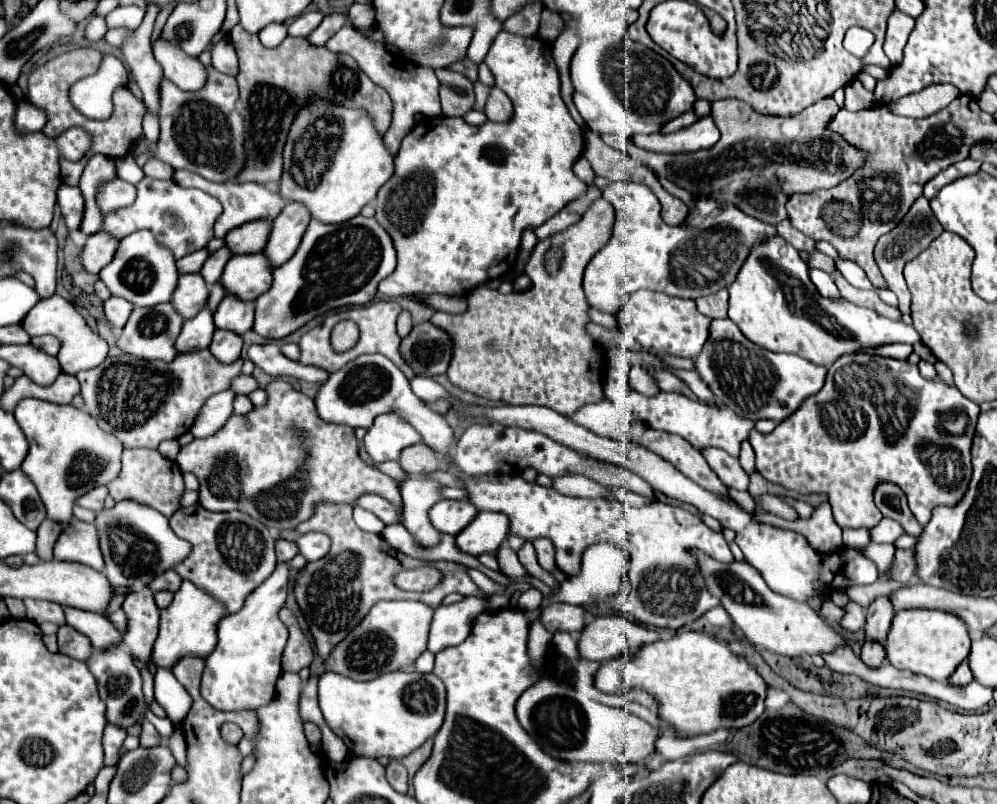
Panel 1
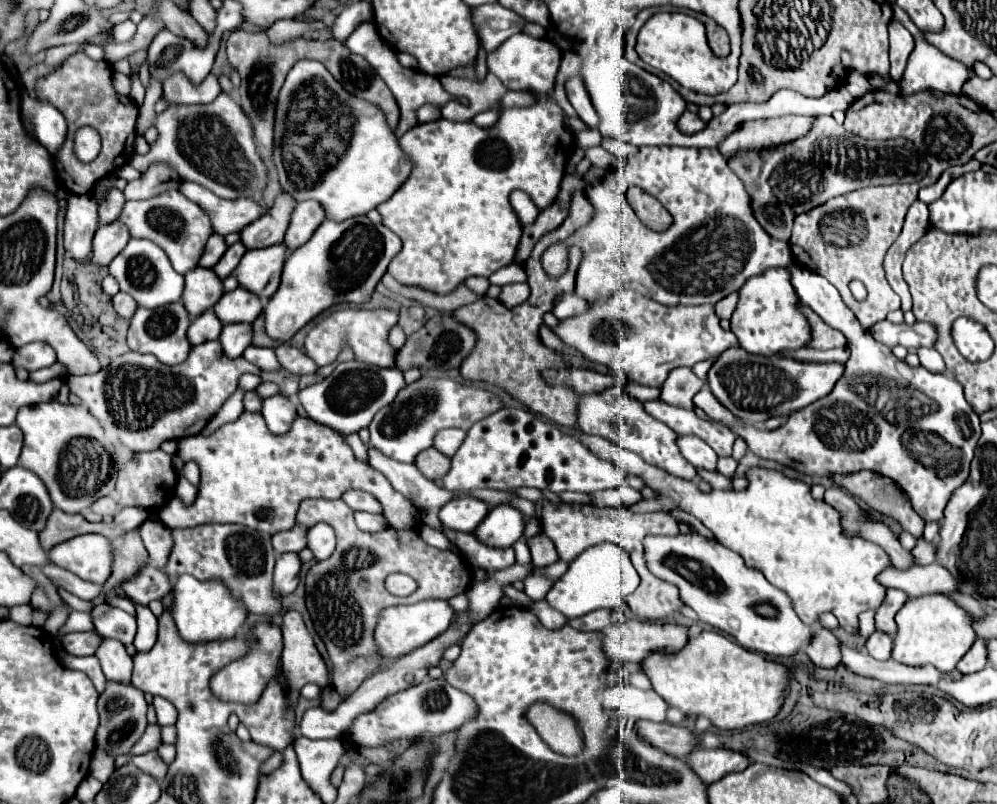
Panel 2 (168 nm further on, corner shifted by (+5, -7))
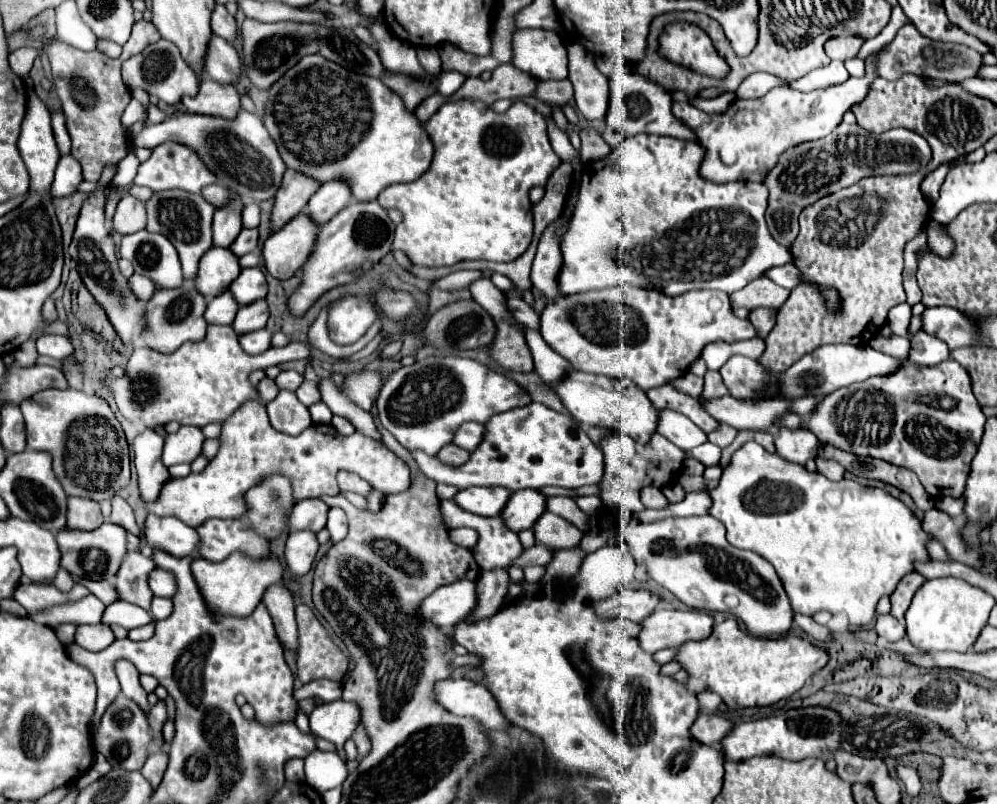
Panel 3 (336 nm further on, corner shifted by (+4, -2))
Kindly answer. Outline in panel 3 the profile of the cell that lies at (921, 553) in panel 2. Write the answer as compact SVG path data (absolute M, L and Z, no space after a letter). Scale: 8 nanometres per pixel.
M929 509L929 511L925 511L925 517L923 517L921 525L937 541L941 541L941 545L945 547L945 551L951 559L961 561L965 565L979 565L977 551L975 549L967 551L967 547L961 539L961 529L955 527L955 521L949 515L945 515L939 509Z

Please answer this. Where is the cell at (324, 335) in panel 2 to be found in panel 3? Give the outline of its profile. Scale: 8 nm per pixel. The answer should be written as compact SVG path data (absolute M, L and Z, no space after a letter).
M331 305L329 307L325 307L325 309L321 309L321 313L319 313L319 317L315 319L315 323L311 325L311 329L309 329L309 333L307 333L307 339L309 339L309 345L313 347L313 349L319 349L319 351L323 351L325 355L329 355L329 357L335 357L335 359L345 359L345 357L349 357L349 355L353 355L353 353L357 353L359 349L363 349L377 333L379 333L379 329L381 329L381 323L379 321L375 321L375 325L357 341L357 343L353 343L353 345L335 345L331 339L329 339L329 333L327 333L327 313L329 313L329 309L331 309Z

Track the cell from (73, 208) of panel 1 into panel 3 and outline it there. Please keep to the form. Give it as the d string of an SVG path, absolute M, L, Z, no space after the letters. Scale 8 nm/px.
M117 164L107 165L103 170L100 178L100 184L95 191L89 193L89 197L83 201L83 207L79 211L77 217L77 225L75 225L75 233L73 233L73 241L69 245L69 255L71 259L77 263L77 271L83 277L83 283L87 285L89 293L97 299L97 303L105 309L109 321L113 323L113 327L117 329L117 333L121 335L121 339L125 343L133 341L135 337L141 335L143 331L143 305L135 299L135 295L129 291L127 287L127 279L121 277L119 267L117 267L117 255L115 255L115 245L113 239L109 237L109 229L105 225L105 185L112 181L117 172Z

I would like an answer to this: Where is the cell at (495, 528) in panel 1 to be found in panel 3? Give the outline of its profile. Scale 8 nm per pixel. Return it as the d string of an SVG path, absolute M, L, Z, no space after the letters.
M527 489L523 493L513 493L509 497L505 509L501 511L501 519L513 533L519 533L521 529L531 529L543 511L545 497L535 489Z

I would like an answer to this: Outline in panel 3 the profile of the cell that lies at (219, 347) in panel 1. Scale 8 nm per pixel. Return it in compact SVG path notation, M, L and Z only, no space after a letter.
M261 299L261 301L255 301L253 305L245 305L243 309L239 309L233 321L233 329L241 337L243 333L253 333L257 329L263 329L267 319L269 319L269 307Z

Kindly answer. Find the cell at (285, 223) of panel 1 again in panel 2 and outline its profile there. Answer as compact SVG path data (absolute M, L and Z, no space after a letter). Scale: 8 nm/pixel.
M306 200L306 202L298 202L292 218L290 218L290 226L286 230L286 246L290 246L290 250L296 250L298 246L306 244L310 240L310 236L314 234L314 230L326 220L326 212L322 210L322 204L316 200Z

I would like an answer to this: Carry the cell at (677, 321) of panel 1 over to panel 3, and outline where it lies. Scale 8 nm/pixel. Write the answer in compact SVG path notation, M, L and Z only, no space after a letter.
M615 285L599 291L575 293L549 303L541 313L541 335L551 349L563 355L577 371L611 375L633 381L639 389L665 385L667 381L683 375L691 361L701 355L701 349L711 341L743 341L755 337L751 321L737 319L731 313L729 297L723 291L689 291L677 297L667 297L659 291L641 289L633 285Z

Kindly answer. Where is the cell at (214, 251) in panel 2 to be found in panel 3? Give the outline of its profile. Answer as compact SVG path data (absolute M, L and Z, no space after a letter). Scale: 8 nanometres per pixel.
M239 195L227 205L215 211L213 217L213 247L229 247L241 231L243 201Z

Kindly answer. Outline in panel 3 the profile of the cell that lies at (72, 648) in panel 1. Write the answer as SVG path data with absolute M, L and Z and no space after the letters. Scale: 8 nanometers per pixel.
M79 625L75 633L75 643L87 651L101 651L115 641L113 631L109 625Z

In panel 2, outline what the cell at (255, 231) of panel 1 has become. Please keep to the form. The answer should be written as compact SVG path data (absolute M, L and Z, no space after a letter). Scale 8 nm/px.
M280 192L274 198L272 208L260 216L256 222L242 230L242 242L248 250L266 248L284 240L284 234L290 224L290 214L296 206L296 200L288 192Z

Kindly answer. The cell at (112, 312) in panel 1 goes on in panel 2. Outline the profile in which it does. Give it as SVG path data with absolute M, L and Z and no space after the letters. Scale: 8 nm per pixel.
M118 292L116 296L114 296L114 308L116 308L116 312L122 316L122 318L132 318L132 314L136 312L136 300L130 296L130 294L126 294L126 292Z

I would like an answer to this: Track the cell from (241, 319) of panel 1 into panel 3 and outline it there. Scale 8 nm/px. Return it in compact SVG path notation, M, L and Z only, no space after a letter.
M251 267L251 269L243 269L239 273L239 277L231 283L229 289L237 301L239 307L243 305L251 305L259 299L265 299L267 295L267 281L265 281L265 273L259 267Z

